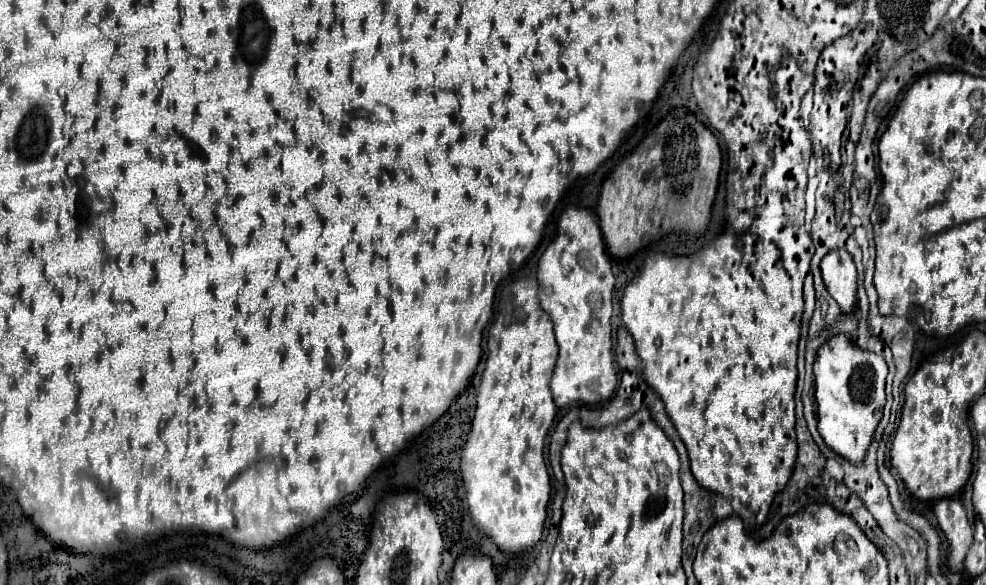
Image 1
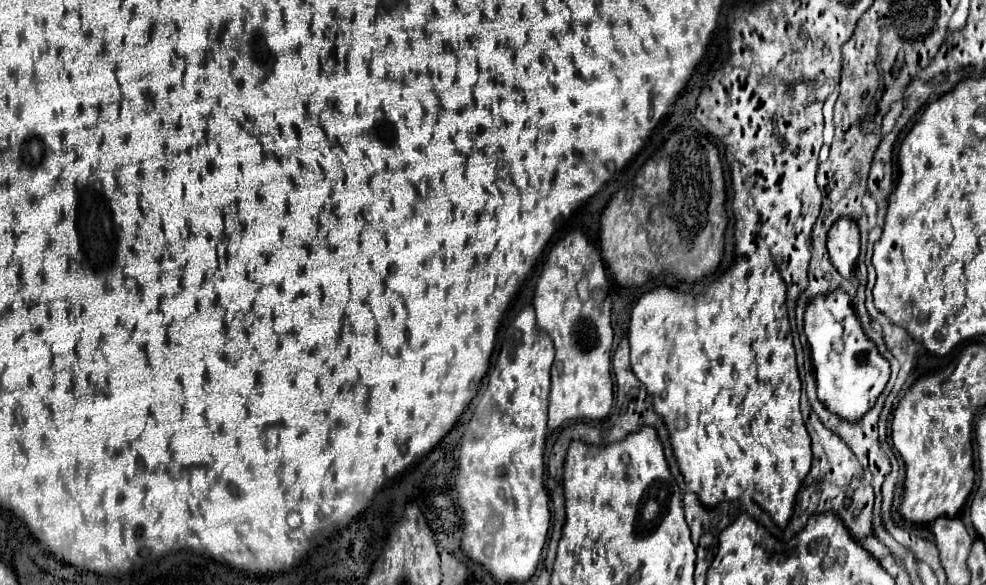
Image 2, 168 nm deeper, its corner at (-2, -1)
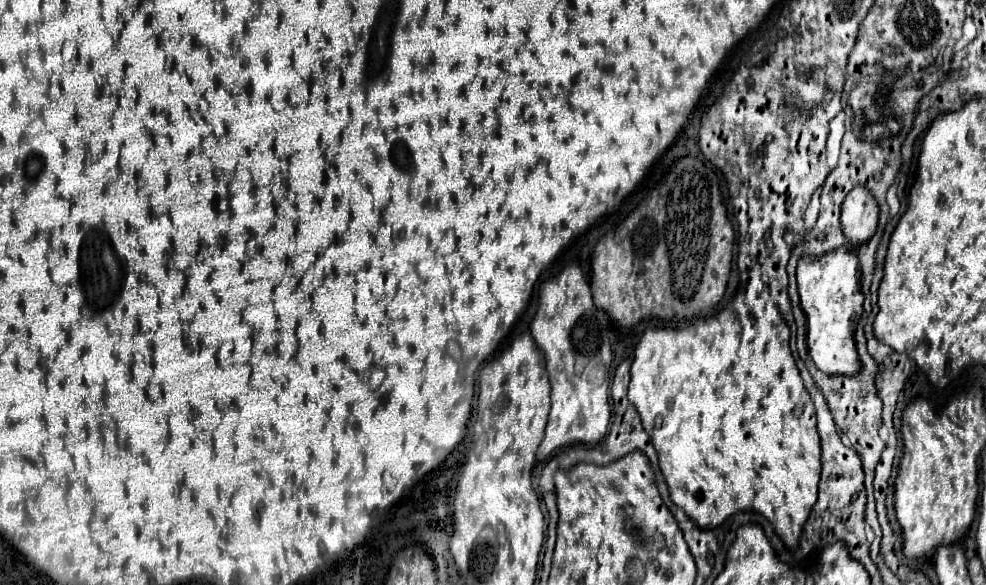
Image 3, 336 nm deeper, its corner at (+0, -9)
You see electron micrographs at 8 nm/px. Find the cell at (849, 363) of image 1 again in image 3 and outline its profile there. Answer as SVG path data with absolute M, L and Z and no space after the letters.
M843 246L797 266L797 290L807 318L807 346L815 366L833 376L857 376L861 362L855 346L855 326L863 314L863 294L857 276L857 250Z

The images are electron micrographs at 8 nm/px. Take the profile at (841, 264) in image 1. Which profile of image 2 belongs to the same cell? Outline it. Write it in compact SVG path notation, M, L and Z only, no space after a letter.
M841 216L827 234L827 248L835 268L841 272L841 276L849 278L853 274L853 266L861 248L857 222L849 216Z

